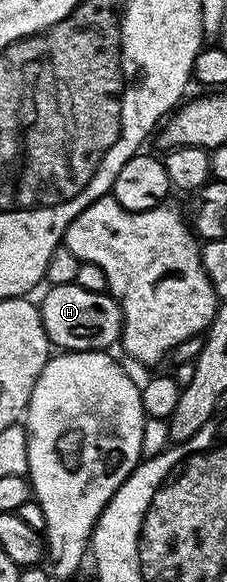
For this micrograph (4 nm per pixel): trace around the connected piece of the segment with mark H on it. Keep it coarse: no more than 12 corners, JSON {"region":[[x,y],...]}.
{"region":[[50,285],[39,308],[50,346],[96,353],[120,342],[108,292]]}

